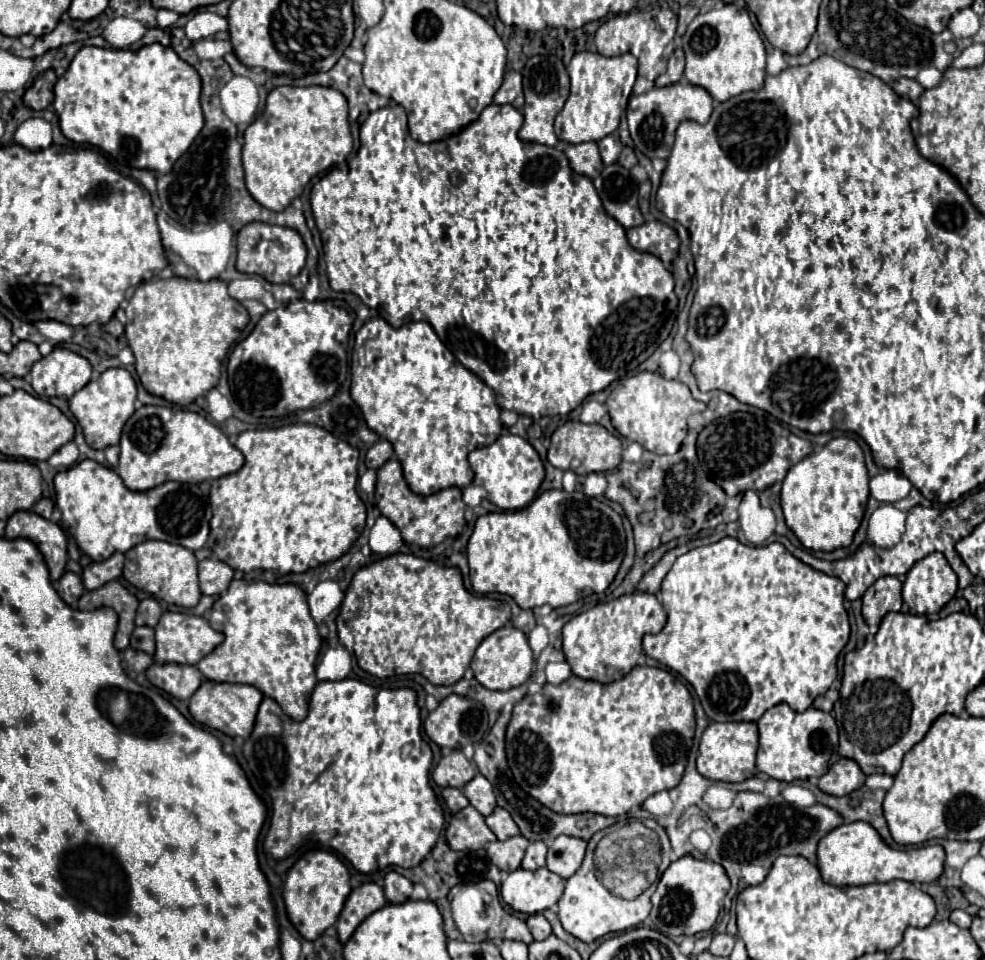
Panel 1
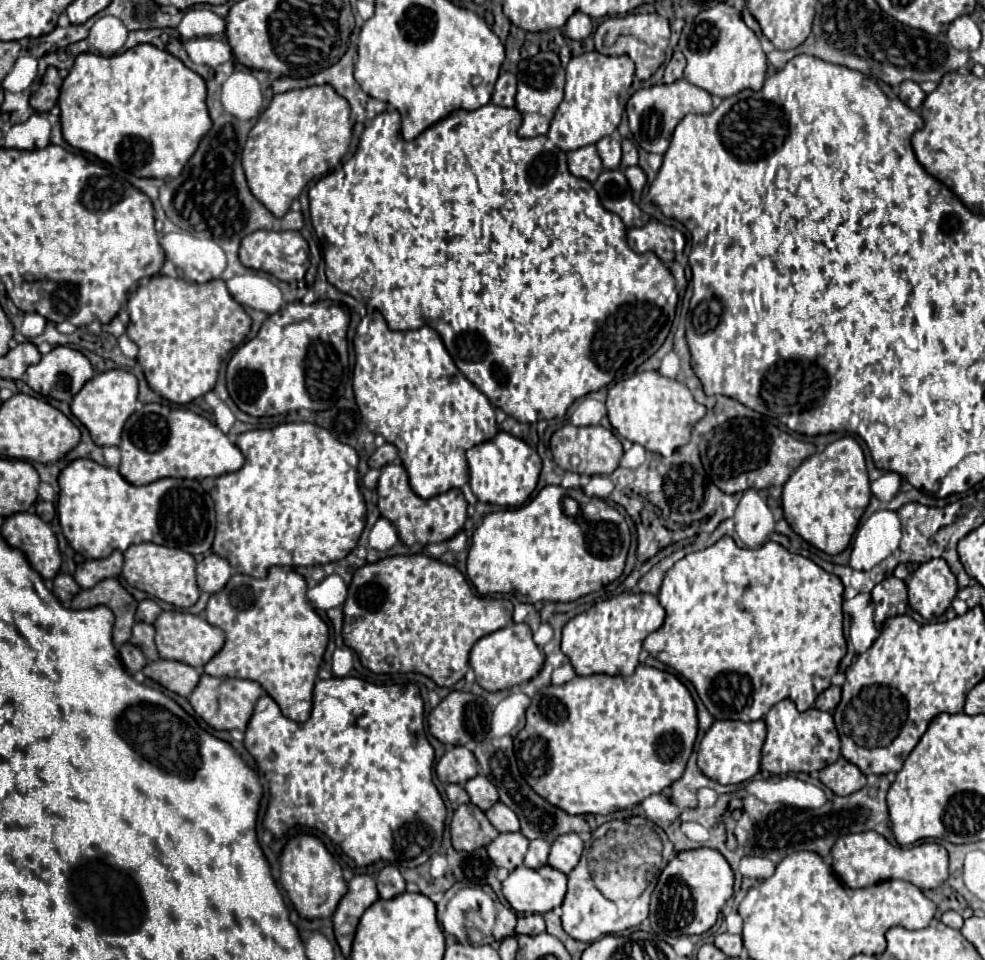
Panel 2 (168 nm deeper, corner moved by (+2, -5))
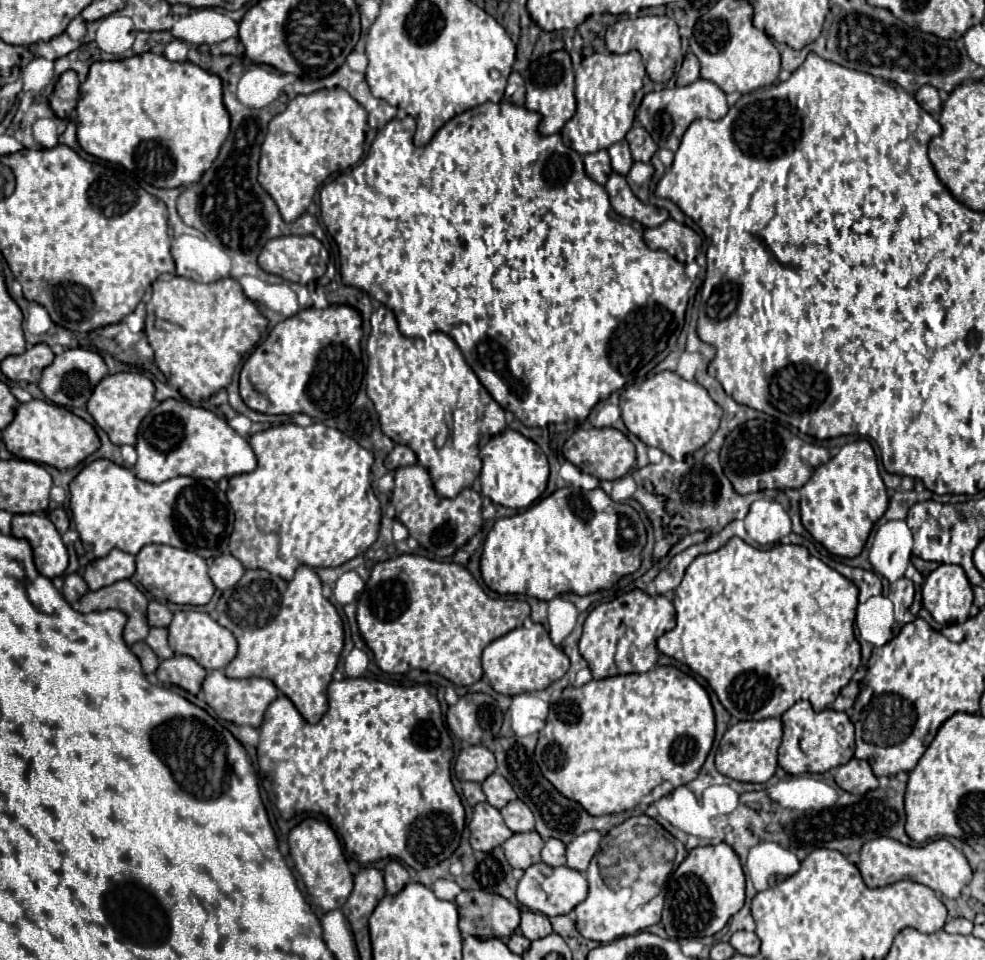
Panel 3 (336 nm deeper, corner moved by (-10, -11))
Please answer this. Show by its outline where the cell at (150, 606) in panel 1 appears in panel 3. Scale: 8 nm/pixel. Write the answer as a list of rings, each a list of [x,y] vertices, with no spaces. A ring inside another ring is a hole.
[[[150,602],[148,604],[148,624],[150,626],[168,626],[172,620],[172,612],[160,604],[160,602]]]

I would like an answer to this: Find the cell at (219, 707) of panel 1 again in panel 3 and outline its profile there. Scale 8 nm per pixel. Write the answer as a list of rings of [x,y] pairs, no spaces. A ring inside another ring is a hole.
[[[220,670],[208,672],[208,676],[202,682],[202,690],[204,690],[206,702],[214,708],[214,712],[220,718],[224,718],[228,722],[234,722],[238,726],[254,726],[254,728],[258,728],[262,724],[266,708],[278,696],[278,688],[274,686],[272,680],[266,680],[266,678],[240,678],[240,680],[234,680],[234,678],[228,678]]]

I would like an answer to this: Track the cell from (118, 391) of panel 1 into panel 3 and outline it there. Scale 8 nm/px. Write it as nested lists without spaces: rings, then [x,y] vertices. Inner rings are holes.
[[[118,372],[104,376],[88,400],[88,412],[94,422],[110,436],[112,444],[136,444],[136,432],[142,418],[154,406],[154,384],[140,372]]]

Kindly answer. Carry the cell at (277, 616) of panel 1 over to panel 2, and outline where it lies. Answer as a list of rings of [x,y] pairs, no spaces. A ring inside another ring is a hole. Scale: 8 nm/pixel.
[[[270,568],[266,578],[234,574],[226,588],[212,594],[206,606],[206,620],[222,628],[226,642],[204,666],[204,672],[218,678],[246,678],[258,682],[294,722],[306,722],[312,712],[312,690],[328,644],[326,622],[306,602],[306,582],[286,568]]]

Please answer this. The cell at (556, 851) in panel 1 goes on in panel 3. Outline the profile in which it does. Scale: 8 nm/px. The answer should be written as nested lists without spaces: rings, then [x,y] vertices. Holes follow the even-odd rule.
[[[590,830],[590,832],[574,838],[566,850],[566,858],[568,858],[566,864],[578,872],[584,872],[600,846],[600,838],[602,838],[602,834],[598,830]]]

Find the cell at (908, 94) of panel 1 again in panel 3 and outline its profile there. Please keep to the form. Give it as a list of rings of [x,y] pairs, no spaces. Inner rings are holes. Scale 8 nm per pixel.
[[[922,86],[922,88],[916,92],[916,100],[918,100],[918,104],[922,104],[922,108],[926,108],[926,112],[930,112],[932,116],[938,116],[940,110],[942,110],[942,100],[940,100],[936,88]]]

